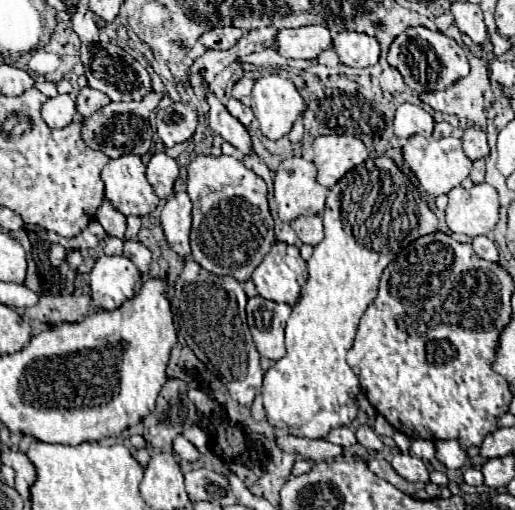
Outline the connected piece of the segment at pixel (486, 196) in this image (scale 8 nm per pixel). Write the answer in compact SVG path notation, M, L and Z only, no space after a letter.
M477 183L471 189L453 187L445 213L449 231L471 237L489 235L499 221L497 191L487 183Z

